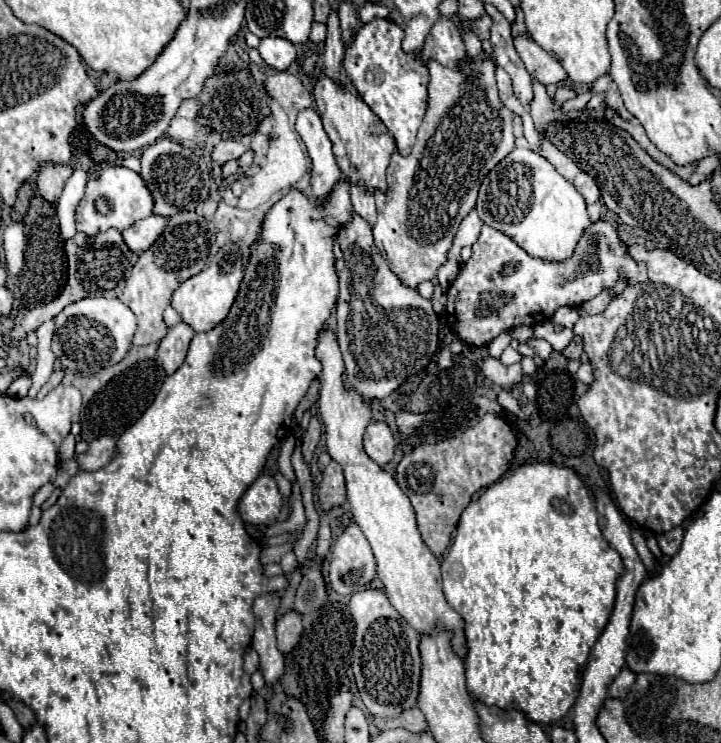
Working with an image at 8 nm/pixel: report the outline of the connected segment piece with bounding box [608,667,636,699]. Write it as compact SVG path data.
M622 667L622 671L614 677L614 681L612 681L612 685L608 687L608 695L610 697L618 697L618 699L624 699L624 695L628 693L628 689L630 689L630 685L634 683L634 673L632 673L632 669L628 669L628 667Z

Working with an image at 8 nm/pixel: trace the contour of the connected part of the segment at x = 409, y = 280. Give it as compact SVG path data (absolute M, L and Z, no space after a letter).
M484 53L480 61L472 61L468 57L468 65L462 71L446 69L436 61L428 63L428 71L428 113L418 131L414 149L408 157L402 157L400 153L392 155L388 167L388 191L374 193L378 207L378 221L372 229L374 243L386 259L388 267L400 277L404 285L412 289L416 289L420 281L436 277L438 267L446 261L446 251L452 245L460 221L476 205L480 181L484 181L488 171L492 171L514 149L514 113L508 111L500 101L494 79L494 65L486 59Z

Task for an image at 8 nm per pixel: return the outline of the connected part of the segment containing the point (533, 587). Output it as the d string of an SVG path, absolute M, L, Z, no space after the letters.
M526 463L526 465L520 465L512 475L502 477L500 481L482 489L462 511L458 527L456 527L454 543L450 551L446 553L446 557L442 559L442 579L444 579L446 601L464 619L464 635L466 635L466 649L468 649L464 667L466 667L466 685L468 685L470 697L488 707L500 707L502 711L510 711L510 709L522 711L534 723L552 723L552 721L562 719L574 707L576 697L580 695L578 687L584 675L584 665L588 663L590 649L600 637L600 633L604 631L608 617L612 613L614 599L616 599L616 579L622 573L622 569L624 565L622 565L620 555L608 545L598 525L596 503L588 487L584 485L582 477L574 469L554 465L554 463Z

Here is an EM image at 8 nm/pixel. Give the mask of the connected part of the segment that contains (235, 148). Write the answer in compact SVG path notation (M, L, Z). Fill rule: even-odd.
M226 139L220 141L214 149L212 149L212 163L214 165L224 165L230 159L238 159L242 153L246 151L246 147L240 141L234 139Z

